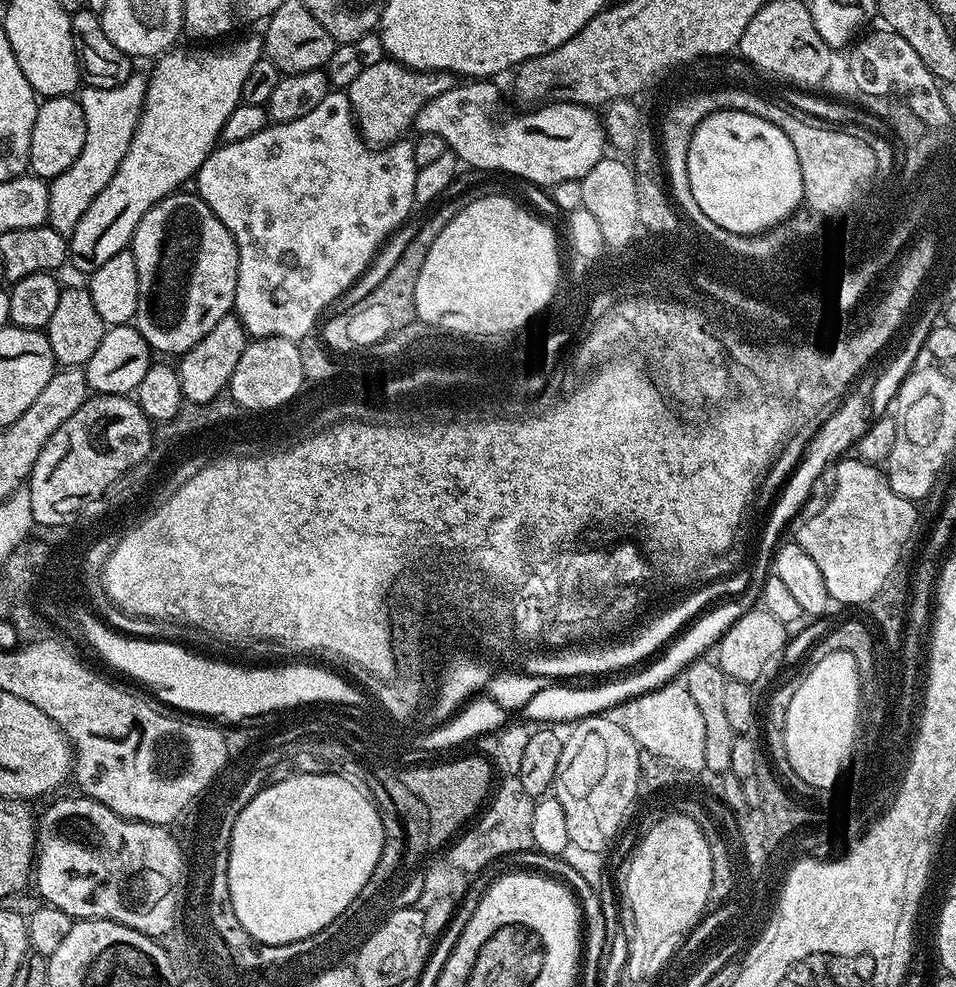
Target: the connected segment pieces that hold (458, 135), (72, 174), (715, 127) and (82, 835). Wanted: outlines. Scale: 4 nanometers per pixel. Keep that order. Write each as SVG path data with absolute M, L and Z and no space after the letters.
M460 82L456 87L438 94L416 116L415 127L420 132L438 134L461 161L472 168L485 168L488 172L509 172L521 176L532 184L551 186L567 180L580 180L606 155L604 121L591 107L583 104L544 102L531 110L520 110L517 116L508 116L496 124L496 88L492 82Z
M133 74L122 86L112 88L83 87L78 99L82 106L83 113L86 114L86 138L84 139L82 151L78 154L78 159L70 166L69 170L64 170L62 174L56 175L48 184L50 194L50 210L48 211L49 227L57 230L63 236L70 236L78 220L82 218L86 207L90 206L94 198L98 196L109 184L110 178L117 172L122 158L129 149L129 144L133 138L137 122L140 120L141 110L144 106L145 90L147 79L140 74Z
M723 108L721 112L710 114L696 129L690 138L690 146L688 147L688 157L686 158L686 170L690 180L690 194L694 194L694 200L698 202L704 214L704 219L709 225L713 224L716 228L721 228L721 233L742 234L755 236L756 233L762 233L769 228L775 228L791 214L792 211L799 209L804 203L804 190L802 178L802 166L798 166L798 154L794 154L794 146L790 142L790 138L786 138L786 134L782 134L782 130L778 130L778 126L774 126L774 122L766 122L766 118L754 118L754 114L746 114L739 112L733 108Z
M83 794L75 795L56 800L44 813L39 813L34 861L34 888L36 884L36 892L41 896L39 899L58 910L66 910L66 914L76 920L113 920L153 938L173 931L172 908L180 868L174 838L158 825L124 820L116 816L114 810L102 806L102 802Z

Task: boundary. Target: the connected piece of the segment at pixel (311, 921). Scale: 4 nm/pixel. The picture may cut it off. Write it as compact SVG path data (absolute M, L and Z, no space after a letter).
M304 770L297 775L288 775L284 780L269 784L262 789L252 801L238 814L233 824L232 837L229 840L228 854L228 880L230 902L233 903L234 913L238 916L238 922L242 929L253 941L260 944L292 943L295 946L300 939L310 938L318 934L323 927L330 926L346 906L350 906L354 894L354 886L360 887L366 870L372 864L376 864L376 851L380 851L384 845L384 831L380 816L374 810L374 805L366 795L363 787L355 788L344 774L329 774L315 770Z

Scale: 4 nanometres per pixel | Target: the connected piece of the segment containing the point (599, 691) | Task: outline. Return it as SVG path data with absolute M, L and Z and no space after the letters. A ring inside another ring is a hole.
M744 595L730 596L728 599L712 604L692 620L655 658L649 659L647 663L635 670L628 670L623 674L601 679L599 681L601 684L588 682L585 683L588 684L585 688L571 688L573 685L568 682L549 683L547 688L539 690L526 702L522 709L522 715L525 716L523 719L532 726L560 726L556 724L564 723L567 725L569 722L584 720L587 716L599 716L612 710L608 708L619 709L624 701L630 700L634 696L640 696L644 692L652 692L655 688L661 688L664 684L673 683L684 669L707 653L704 652L707 648L708 651L715 649L716 645L720 643L728 629L726 614L740 615L742 611L747 611L749 606L749 601Z

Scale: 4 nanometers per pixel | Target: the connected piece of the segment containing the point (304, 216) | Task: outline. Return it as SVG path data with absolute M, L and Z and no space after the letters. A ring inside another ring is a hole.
M344 90L329 91L328 96L322 98L322 102L318 102L318 106L314 106L314 110L310 110L310 114L302 114L302 118L294 118L294 122L286 122L285 124L269 123L267 128L258 130L258 134L254 134L251 138L242 138L242 142L224 142L213 148L212 153L206 158L206 162L202 162L202 166L196 171L194 177L194 185L196 184L195 191L204 199L206 206L210 206L210 210L214 210L214 214L222 222L222 226L226 226L226 230L230 230L230 234L238 246L238 282L236 283L234 315L240 319L242 326L248 331L249 337L259 338L261 336L275 336L276 338L286 338L287 340L299 342L304 336L313 335L314 329L312 329L312 327L315 326L316 319L318 324L324 308L339 298L348 287L363 275L379 249L383 247L384 241L413 215L414 210L412 210L412 208L414 209L414 201L412 198L412 187L414 186L416 169L417 166L414 161L412 161L412 145L407 139L401 138L387 146L380 146L377 148L365 144L364 141L360 139L356 117L352 115L352 107L348 101L348 93Z

